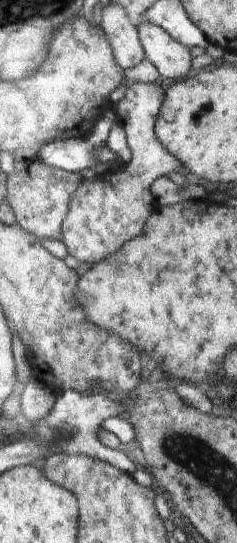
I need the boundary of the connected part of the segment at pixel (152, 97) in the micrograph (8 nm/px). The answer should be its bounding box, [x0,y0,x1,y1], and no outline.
[59,81,185,264]

